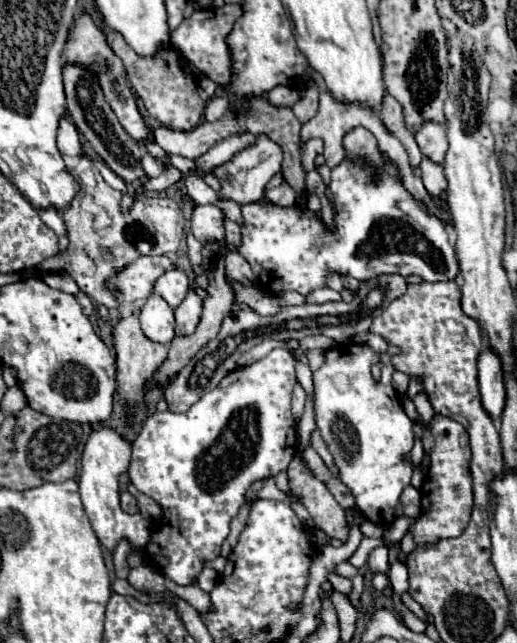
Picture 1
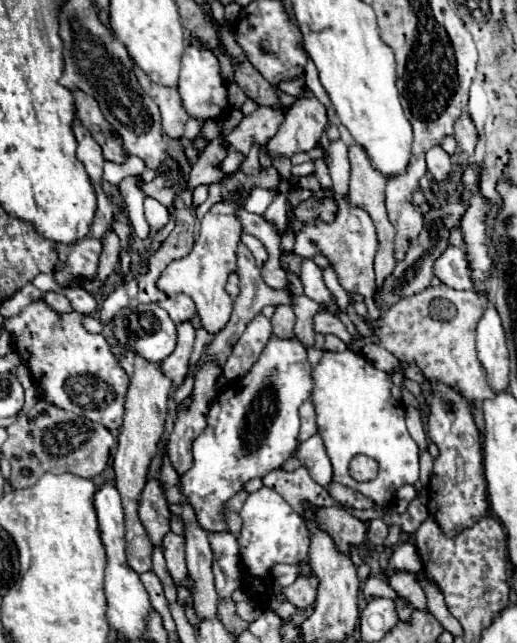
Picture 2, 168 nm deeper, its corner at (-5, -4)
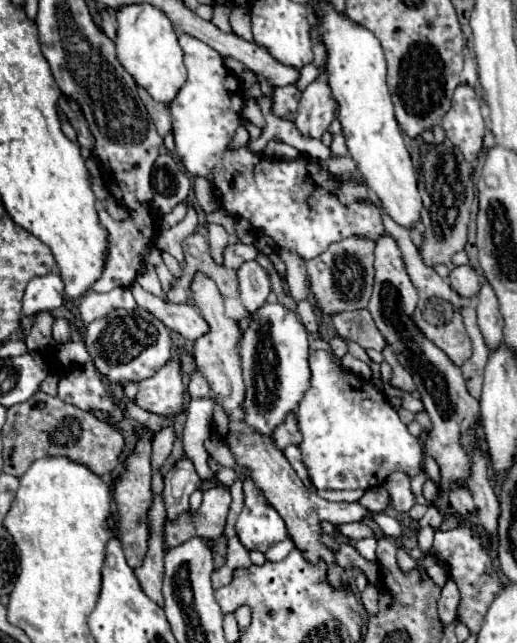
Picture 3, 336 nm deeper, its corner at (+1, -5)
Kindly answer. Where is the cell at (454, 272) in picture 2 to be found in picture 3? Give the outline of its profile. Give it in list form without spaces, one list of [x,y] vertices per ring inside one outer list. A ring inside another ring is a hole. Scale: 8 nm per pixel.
[[[463,265],[463,267],[453,267],[449,273],[449,281],[451,287],[461,295],[461,297],[477,297],[479,293],[479,277],[475,275],[475,271],[471,269],[471,265]]]

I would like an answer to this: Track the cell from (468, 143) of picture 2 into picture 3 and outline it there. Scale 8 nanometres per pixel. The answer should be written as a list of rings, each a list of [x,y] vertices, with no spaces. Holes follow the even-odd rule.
[[[461,83],[451,99],[451,109],[441,119],[447,139],[463,151],[467,161],[477,161],[483,149],[485,121],[481,115],[481,103],[477,91],[471,85]]]

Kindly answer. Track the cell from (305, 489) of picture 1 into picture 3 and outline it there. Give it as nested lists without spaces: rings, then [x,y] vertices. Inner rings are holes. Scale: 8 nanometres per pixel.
[[[347,523],[347,525],[341,525],[339,531],[341,531],[345,537],[353,539],[353,541],[363,539],[363,537],[373,537],[373,535],[375,535],[373,529],[371,529],[369,525],[363,525],[363,523]]]

